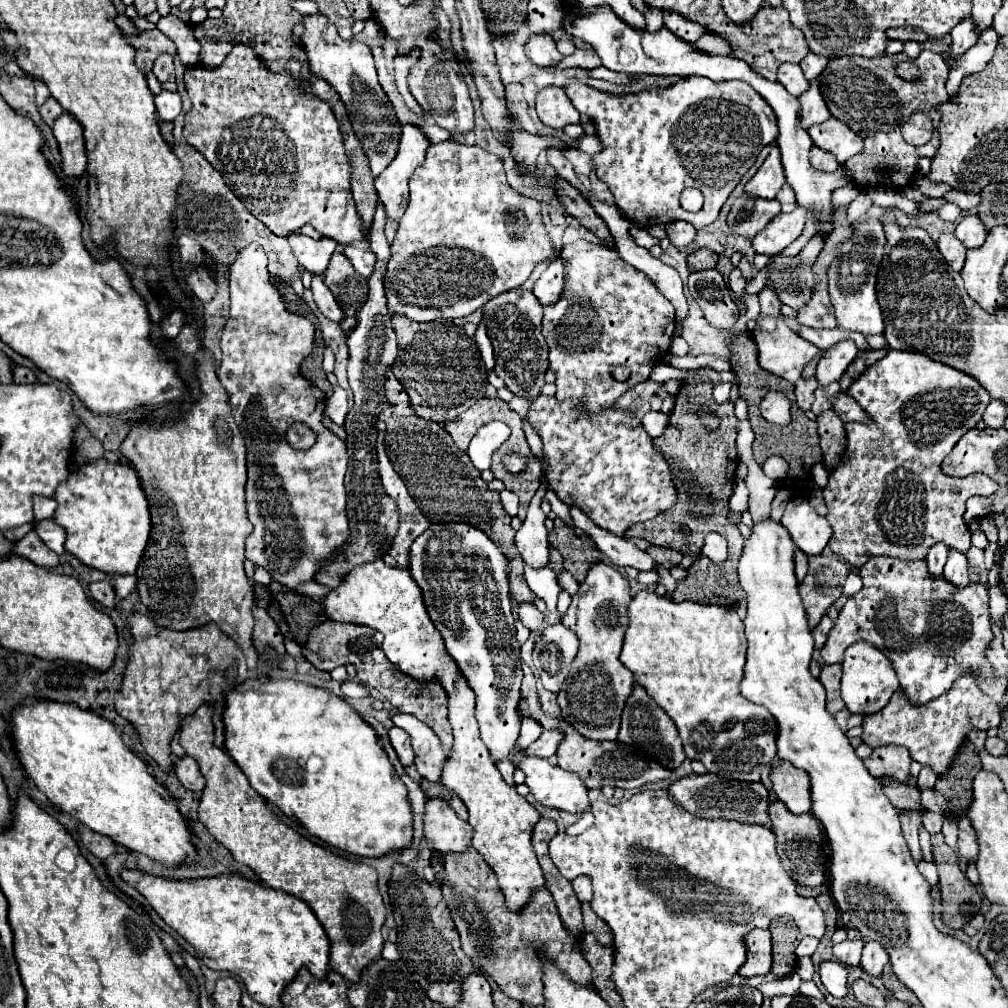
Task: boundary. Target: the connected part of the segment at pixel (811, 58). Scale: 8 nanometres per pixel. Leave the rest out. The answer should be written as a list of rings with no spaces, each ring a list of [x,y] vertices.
[[[809,52],[809,54],[801,60],[799,66],[803,68],[805,76],[807,76],[809,80],[813,80],[815,76],[821,74],[821,70],[825,68],[827,62],[829,62],[829,58],[825,58],[825,56],[821,56],[821,54],[813,54],[813,52]]]

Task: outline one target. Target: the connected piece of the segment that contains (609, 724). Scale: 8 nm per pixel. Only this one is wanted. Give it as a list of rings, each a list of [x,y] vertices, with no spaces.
[[[601,562],[601,564],[593,564],[593,568],[589,570],[589,576],[581,584],[579,592],[573,596],[571,606],[569,606],[567,614],[563,616],[563,626],[573,630],[579,638],[579,650],[571,664],[571,670],[569,670],[569,676],[565,682],[565,692],[563,692],[563,686],[557,692],[557,704],[559,704],[563,720],[567,720],[579,734],[583,734],[585,738],[591,738],[591,740],[615,740],[617,738],[621,712],[623,712],[625,702],[633,688],[633,676],[629,676],[629,672],[625,672],[625,666],[619,660],[619,652],[621,652],[621,644],[623,644],[623,636],[625,636],[625,628],[627,628],[629,600],[631,600],[631,592],[629,592],[627,578],[623,574],[619,574],[613,566]]]

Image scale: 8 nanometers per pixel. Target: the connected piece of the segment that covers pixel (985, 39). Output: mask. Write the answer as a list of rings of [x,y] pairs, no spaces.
[[[987,28],[981,34],[981,38],[977,40],[977,44],[951,64],[951,72],[949,72],[947,86],[945,86],[947,94],[949,94],[949,102],[957,102],[957,92],[959,92],[959,84],[961,84],[963,76],[981,72],[989,64],[989,60],[993,58],[993,52],[997,48],[997,40],[999,40],[999,34],[993,28]]]

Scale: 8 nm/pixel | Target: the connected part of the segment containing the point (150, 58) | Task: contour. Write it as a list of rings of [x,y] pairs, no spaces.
[[[149,30],[149,32],[141,32],[139,36],[125,36],[129,40],[129,44],[135,48],[135,64],[139,66],[141,72],[149,72],[153,68],[153,62],[159,54],[177,54],[175,44],[159,30]]]

